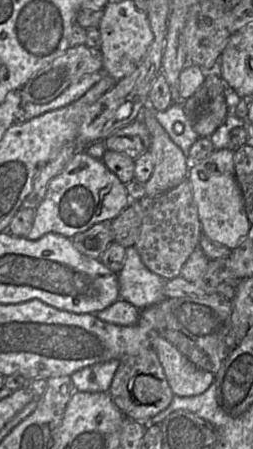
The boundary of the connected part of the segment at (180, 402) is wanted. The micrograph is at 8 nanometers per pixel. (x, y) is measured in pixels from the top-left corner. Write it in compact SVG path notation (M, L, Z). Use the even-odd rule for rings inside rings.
M214 382L199 395L182 397L174 394L170 405L154 416L150 423L161 423L169 414L179 409L190 411L214 426L215 424L221 426L225 421L232 421L232 418L235 418L224 412L218 405Z

